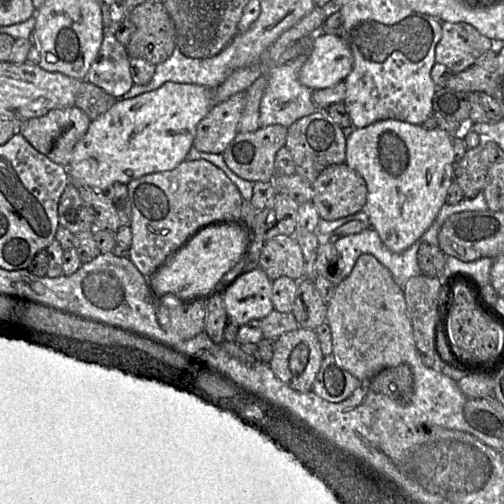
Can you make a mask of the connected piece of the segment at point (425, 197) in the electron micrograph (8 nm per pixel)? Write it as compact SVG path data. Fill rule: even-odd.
M395 119L380 120L364 128L353 128L347 133L345 164L358 172L367 185L367 199L363 211L368 216L368 224L377 231L383 244L392 252L402 253L411 247L431 227L439 214L441 207L446 203L447 191L454 181L455 158L453 151L453 137L440 129L426 129L423 125L416 125Z

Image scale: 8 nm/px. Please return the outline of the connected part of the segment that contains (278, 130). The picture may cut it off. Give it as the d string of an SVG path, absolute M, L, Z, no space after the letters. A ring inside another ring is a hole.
M273 124L251 132L238 132L222 153L226 165L251 182L272 181L275 157L286 145L287 128Z

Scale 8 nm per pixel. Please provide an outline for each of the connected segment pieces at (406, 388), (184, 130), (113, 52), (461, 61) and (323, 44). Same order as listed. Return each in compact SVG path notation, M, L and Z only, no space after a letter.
M407 364L385 368L363 384L401 405L410 403L414 394L413 373Z
M166 82L158 89L143 93L136 97L132 97L127 100L117 101L107 112L102 114L97 119L91 121L89 128L83 138L76 144L71 160L68 165L69 183L70 180L76 181L82 186L89 186L95 190L103 190L114 183L128 184L134 179L141 176L162 172L170 171L176 168L180 163L185 161L185 157L193 146L193 140L195 137L196 127L198 123L207 115L211 107L213 106L213 90L216 88L207 88L198 84L187 84L177 82Z
M104 34L86 80L116 98L127 93L134 85L130 72L130 56L126 46L114 34Z
M442 22L442 37L436 46L435 60L446 65L453 73L459 73L470 67L484 52L495 45L495 41L467 22Z
M318 32L313 36L312 50L301 67L299 81L318 90L345 81L353 69L353 53L342 36Z

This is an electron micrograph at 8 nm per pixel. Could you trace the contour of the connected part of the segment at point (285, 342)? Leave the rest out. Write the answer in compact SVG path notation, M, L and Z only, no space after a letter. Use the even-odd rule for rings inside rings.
M297 328L286 332L275 340L273 357L269 363L274 374L282 382L298 391L312 390L315 378L321 368L324 355L315 330Z

